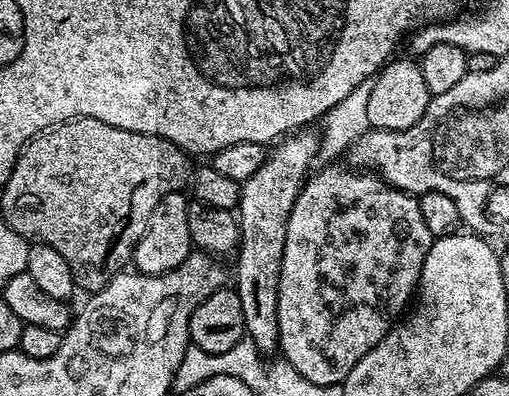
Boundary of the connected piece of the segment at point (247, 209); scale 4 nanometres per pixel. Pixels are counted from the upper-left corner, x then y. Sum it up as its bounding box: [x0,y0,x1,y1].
[234,130,320,354]

